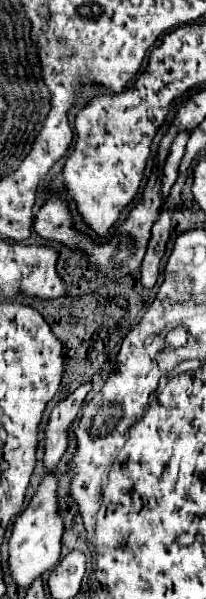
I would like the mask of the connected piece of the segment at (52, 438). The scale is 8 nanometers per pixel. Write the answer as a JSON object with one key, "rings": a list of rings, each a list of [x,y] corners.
{"rings":[[[82,384],[80,388],[76,388],[68,398],[64,398],[62,402],[56,404],[56,408],[50,414],[50,420],[46,424],[46,456],[44,456],[44,464],[48,470],[52,470],[58,460],[64,456],[64,452],[70,446],[70,424],[76,420],[86,394],[90,392],[92,384]]]}

